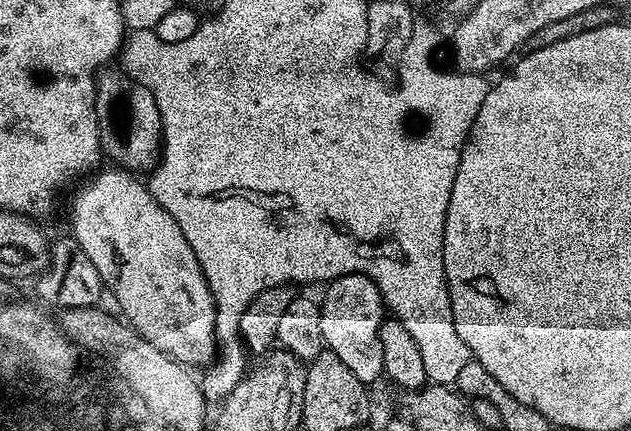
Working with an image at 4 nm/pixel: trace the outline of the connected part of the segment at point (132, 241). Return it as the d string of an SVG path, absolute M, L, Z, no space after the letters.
M114 165L107 168L107 171L95 170L85 180L87 183L75 193L74 204L70 207L72 237L80 249L88 253L92 265L96 265L105 290L114 294L119 307L117 310L124 316L125 322L165 355L191 369L205 368L216 358L216 301L210 292L210 282L200 269L200 261L196 261L196 253L192 253L192 245L188 245L188 237L184 237L180 225L176 225L172 213L168 213L168 209L152 197L149 186L125 169Z

